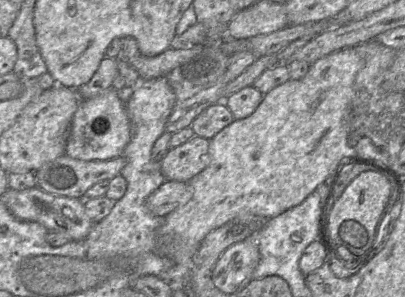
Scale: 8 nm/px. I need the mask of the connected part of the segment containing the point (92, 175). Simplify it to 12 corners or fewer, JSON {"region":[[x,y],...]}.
{"region":[[66,154],[34,172],[37,187],[84,199],[111,180],[123,156],[79,160]]}

